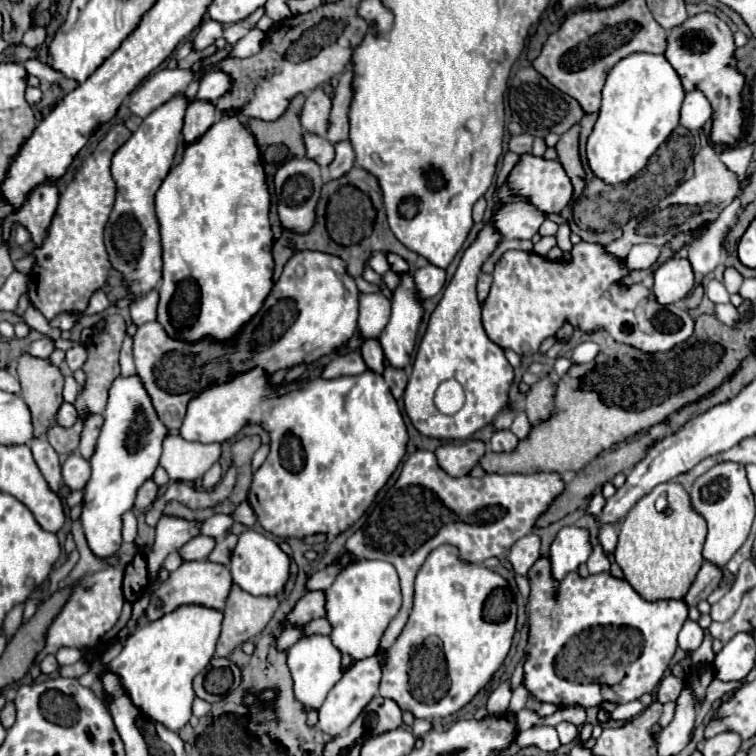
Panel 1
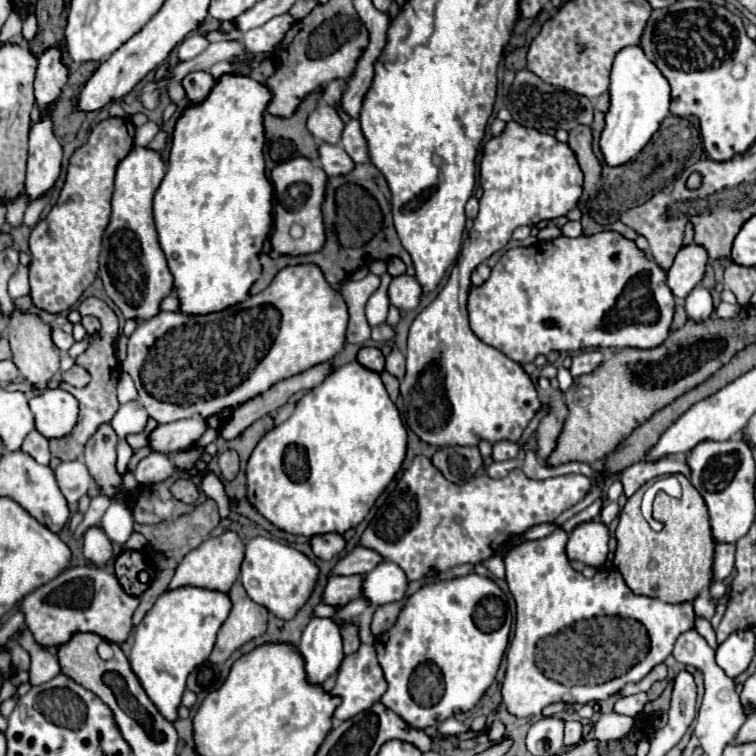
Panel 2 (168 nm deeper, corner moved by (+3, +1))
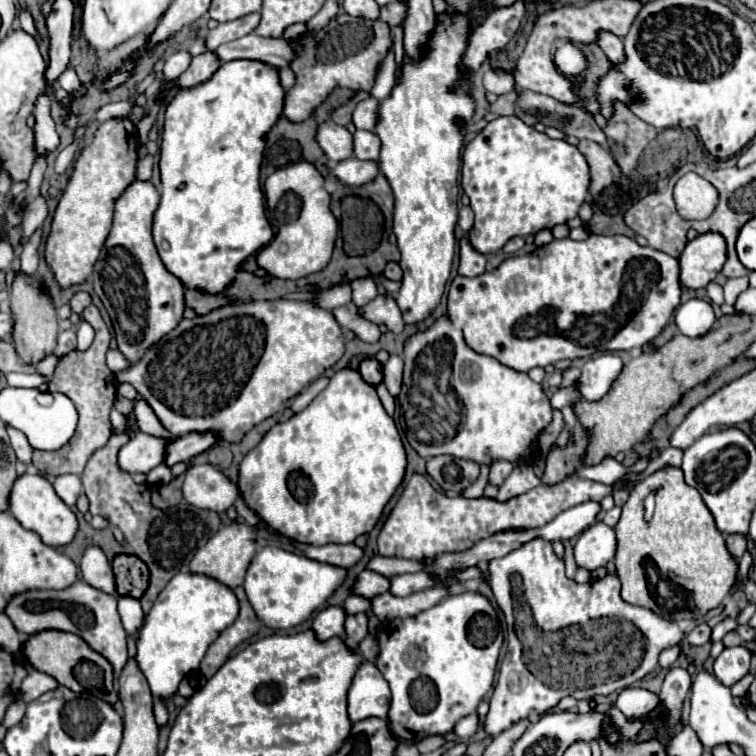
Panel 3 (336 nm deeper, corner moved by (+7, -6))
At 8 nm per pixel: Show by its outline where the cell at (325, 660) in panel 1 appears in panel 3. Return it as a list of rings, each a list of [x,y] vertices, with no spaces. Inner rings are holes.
[[[327,607],[313,619],[313,631],[319,641],[327,641],[335,635],[343,633],[345,623],[345,611],[343,607]]]

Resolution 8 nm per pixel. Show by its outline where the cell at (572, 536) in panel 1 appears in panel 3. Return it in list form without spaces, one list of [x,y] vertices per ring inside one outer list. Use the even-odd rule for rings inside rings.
[[[595,523],[589,529],[585,529],[573,547],[573,555],[577,561],[577,567],[595,571],[599,567],[607,567],[607,563],[615,555],[615,533],[605,523]]]

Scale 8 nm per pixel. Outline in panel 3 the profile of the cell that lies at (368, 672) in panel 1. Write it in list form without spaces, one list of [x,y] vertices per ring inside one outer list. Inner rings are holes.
[[[361,661],[347,695],[349,719],[353,723],[367,717],[385,719],[389,709],[389,699],[391,699],[389,685],[385,683],[383,675],[377,671],[375,663]]]

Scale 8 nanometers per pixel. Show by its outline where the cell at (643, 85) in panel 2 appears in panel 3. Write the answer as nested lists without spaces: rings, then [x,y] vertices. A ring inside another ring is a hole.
[[[601,33],[597,45],[603,49],[603,53],[609,57],[609,61],[613,65],[621,65],[625,63],[625,49],[623,49],[623,41],[611,33]]]

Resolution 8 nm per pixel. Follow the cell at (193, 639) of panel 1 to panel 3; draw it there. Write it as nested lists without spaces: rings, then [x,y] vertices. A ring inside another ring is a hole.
[[[179,573],[159,593],[145,625],[137,633],[137,665],[145,675],[155,699],[169,699],[177,693],[181,679],[199,667],[207,647],[239,615],[239,603],[233,591],[205,575]]]

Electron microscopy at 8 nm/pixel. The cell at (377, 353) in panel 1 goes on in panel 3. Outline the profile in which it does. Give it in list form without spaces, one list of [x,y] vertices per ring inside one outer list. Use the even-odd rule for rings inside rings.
[[[363,359],[359,365],[359,373],[369,385],[379,385],[383,381],[381,363],[377,359]]]

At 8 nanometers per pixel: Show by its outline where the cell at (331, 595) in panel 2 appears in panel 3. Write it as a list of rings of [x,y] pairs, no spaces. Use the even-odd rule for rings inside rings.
[[[365,569],[357,575],[351,593],[359,595],[359,597],[365,597],[365,599],[373,599],[375,595],[385,593],[385,591],[389,591],[389,579]]]

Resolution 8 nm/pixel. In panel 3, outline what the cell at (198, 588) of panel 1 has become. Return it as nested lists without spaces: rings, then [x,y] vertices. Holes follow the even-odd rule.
[[[231,523],[223,529],[219,529],[207,541],[207,545],[195,553],[195,557],[189,563],[189,573],[211,577],[211,579],[227,585],[229,589],[235,589],[237,585],[243,583],[245,571],[255,555],[255,529],[257,527],[249,527],[249,525],[241,525],[241,523]]]

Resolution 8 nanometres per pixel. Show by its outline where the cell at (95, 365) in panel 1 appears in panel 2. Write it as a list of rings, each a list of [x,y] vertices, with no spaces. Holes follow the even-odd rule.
[[[85,298],[79,308],[81,314],[93,314],[101,320],[101,330],[95,332],[91,336],[91,346],[79,354],[75,358],[75,364],[83,366],[89,374],[91,374],[91,382],[85,386],[85,388],[73,388],[73,386],[61,386],[63,390],[71,392],[77,400],[79,400],[79,406],[81,406],[81,412],[79,412],[79,420],[71,432],[71,436],[65,436],[65,438],[57,438],[57,440],[49,440],[49,450],[51,450],[51,456],[59,458],[59,460],[77,460],[83,450],[85,450],[85,444],[87,440],[97,432],[97,428],[101,424],[109,424],[111,418],[115,416],[115,412],[119,410],[119,402],[117,402],[117,380],[119,380],[119,360],[115,356],[115,338],[119,336],[119,322],[117,322],[117,316],[115,312],[99,298]]]

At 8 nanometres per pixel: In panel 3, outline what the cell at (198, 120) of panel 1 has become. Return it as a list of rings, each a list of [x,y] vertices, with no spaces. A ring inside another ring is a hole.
[[[211,51],[203,53],[203,55],[197,55],[197,57],[193,57],[189,69],[175,79],[175,87],[191,89],[195,85],[201,85],[201,83],[211,79],[211,75],[219,69],[219,65],[221,63],[217,61],[217,57]]]

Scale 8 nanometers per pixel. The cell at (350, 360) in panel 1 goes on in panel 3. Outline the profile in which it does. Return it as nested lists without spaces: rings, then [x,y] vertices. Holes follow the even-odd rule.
[[[213,431],[189,433],[189,435],[183,435],[183,437],[177,437],[167,445],[165,463],[175,465],[179,461],[189,461],[191,457],[197,457],[199,453],[213,447],[217,441],[219,441],[219,435],[213,433]]]

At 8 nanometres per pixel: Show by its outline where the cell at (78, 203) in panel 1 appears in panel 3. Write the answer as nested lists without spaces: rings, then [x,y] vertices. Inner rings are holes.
[[[109,119],[99,125],[93,143],[87,145],[77,157],[75,169],[55,209],[51,233],[45,241],[45,261],[61,289],[85,283],[91,275],[111,229],[113,203],[135,177],[137,145],[137,129],[131,119]]]

